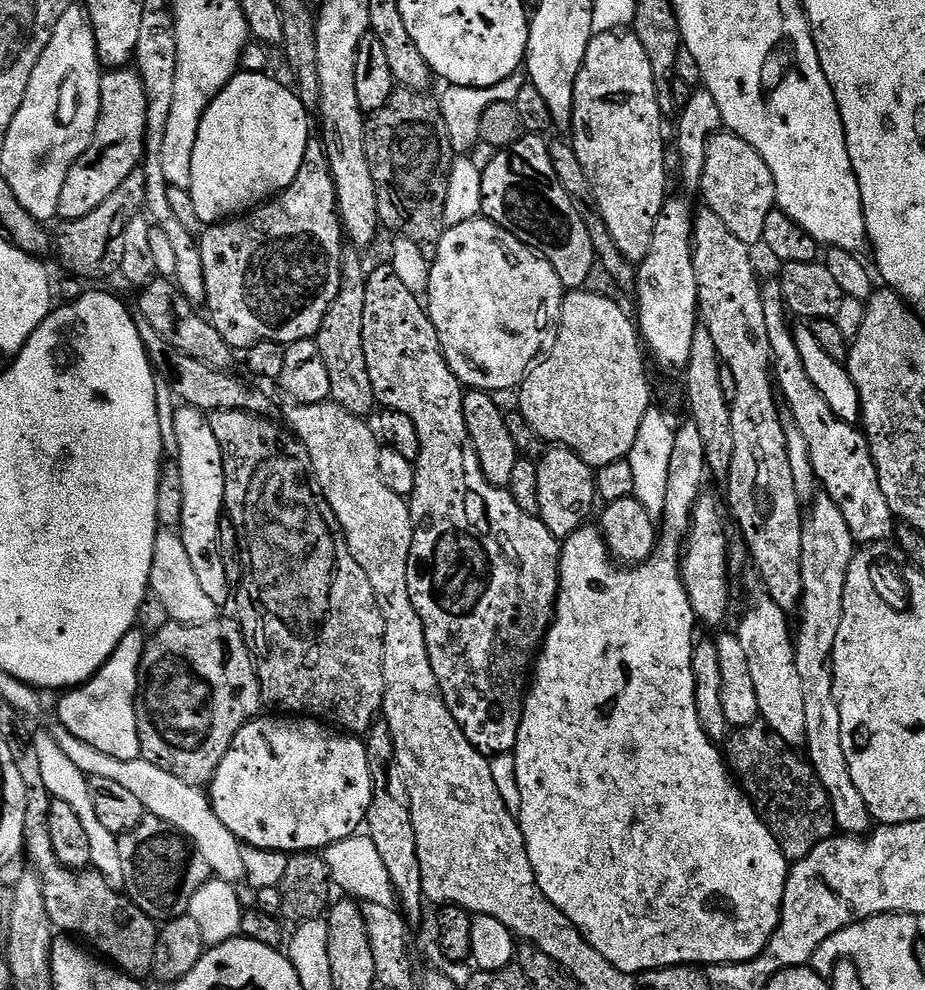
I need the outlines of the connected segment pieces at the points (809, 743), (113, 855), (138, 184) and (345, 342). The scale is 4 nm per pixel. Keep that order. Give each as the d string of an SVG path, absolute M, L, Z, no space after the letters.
M817 495L812 502L809 508L807 505L804 516L802 594L798 605L800 625L794 628L796 665L798 679L802 681L806 713L804 748L808 763L816 771L818 782L822 782L830 798L837 829L849 836L863 837L873 827L874 821L866 802L862 802L858 788L854 786L854 778L850 778L850 766L846 766L846 753L842 751L842 714L838 714L838 702L834 698L830 663L834 638L838 638L842 618L845 578L858 544L852 539L846 518L842 518L842 510L834 506L829 496Z
M37 731L34 743L38 750L38 762L42 769L45 793L52 800L68 803L73 808L74 814L78 814L83 828L86 829L86 835L90 838L91 867L104 875L111 888L123 889L124 879L122 878L122 858L118 854L118 836L117 833L106 830L106 826L102 826L102 821L98 819L98 814L94 814L94 802L90 802L88 793L88 777L82 770L78 770L78 766L74 766L74 762L70 762L70 758L66 758L62 746L58 746L56 739L47 731L40 733Z
M142 170L132 172L86 218L78 218L61 223L60 237L57 235L54 240L55 255L60 255L60 260L76 276L85 276L88 280L104 280L107 276L116 276L122 266L122 249L124 244L124 235L126 226L136 215L145 207L146 198L146 174Z
M348 246L340 260L340 289L334 294L334 302L322 318L322 326L314 337L318 350L322 350L322 362L326 362L326 374L330 374L331 399L350 414L365 418L373 415L377 407L374 386L370 386L370 370L366 370L366 350L362 346L362 317L366 314L366 282L369 269L357 249Z

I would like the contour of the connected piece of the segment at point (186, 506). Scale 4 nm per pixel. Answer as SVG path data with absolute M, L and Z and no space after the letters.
M180 406L176 408L176 417L174 418L174 445L176 445L175 459L180 466L182 474L182 518L180 519L180 527L178 529L182 542L186 546L186 555L190 557L190 563L194 566L194 575L198 577L198 583L202 586L202 591L206 594L206 598L214 598L214 602L218 605L227 605L230 589L226 582L226 566L222 566L222 550L220 549L220 522L225 519L224 511L224 463L222 462L222 446L218 446L218 438L214 438L214 430L212 429L211 419L205 413L199 412L197 408Z

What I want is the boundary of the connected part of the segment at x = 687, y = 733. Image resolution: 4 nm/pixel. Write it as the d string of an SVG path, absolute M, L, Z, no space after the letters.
M690 422L685 423L684 429L676 432L676 453L674 458L670 458L670 482L666 482L666 506L662 517L662 527L658 532L658 543L652 552L652 557L645 560L643 564L635 566L617 566L610 559L610 553L604 535L601 534L599 527L585 526L580 528L574 534L570 534L567 540L563 541L560 549L560 592L556 595L556 614L552 617L552 627L548 630L548 635L544 638L544 643L538 653L538 659L534 664L534 671L530 676L530 687L527 689L524 697L524 713L522 714L522 722L518 730L518 738L516 739L516 747L514 755L516 758L516 773L518 774L518 794L520 795L520 811L518 819L520 822L520 833L524 835L526 842L526 850L530 858L530 866L536 875L538 886L542 890L542 894L546 894L546 898L554 905L562 914L566 914L566 918L570 918L570 922L581 932L586 938L586 942L590 942L590 946L594 946L594 950L598 950L598 954L602 954L602 958L606 958L606 962L610 962L620 972L629 974L643 974L645 972L657 972L660 968L678 968L681 966L711 966L713 964L741 964L747 960L752 960L758 954L762 954L767 948L770 938L774 934L774 930L780 921L780 903L784 897L786 890L786 882L790 871L790 861L782 854L782 850L778 846L778 842L774 842L774 834L770 834L770 830L764 824L764 819L756 812L756 808L752 805L752 801L744 794L743 788L730 775L730 769L726 763L725 757L720 752L717 745L702 730L702 722L698 722L698 706L694 706L694 670L692 669L692 650L694 647L694 637L697 635L698 629L692 607L690 606L690 598L686 594L686 586L682 582L682 574L680 573L680 562L682 559L682 549L685 540L688 539L688 528L692 524L692 511L696 505L696 500L702 495L700 488L704 484L704 476L706 477L706 450L702 446L702 438L698 435L698 426L694 426Z

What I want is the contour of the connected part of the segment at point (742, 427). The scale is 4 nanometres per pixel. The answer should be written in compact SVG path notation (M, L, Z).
M707 206L695 213L692 221L692 258L694 260L694 278L698 278L698 302L700 303L699 319L706 330L710 330L710 338L714 338L714 346L718 346L718 354L723 367L734 374L734 394L730 398L732 406L732 429L738 434L740 446L752 444L762 448L782 448L786 442L784 433L785 421L780 421L780 412L776 409L778 392L774 387L772 373L772 351L770 338L766 334L766 314L764 313L764 293L761 281L756 281L756 268L752 265L749 245L738 242L734 234L722 223L718 214L711 212Z

